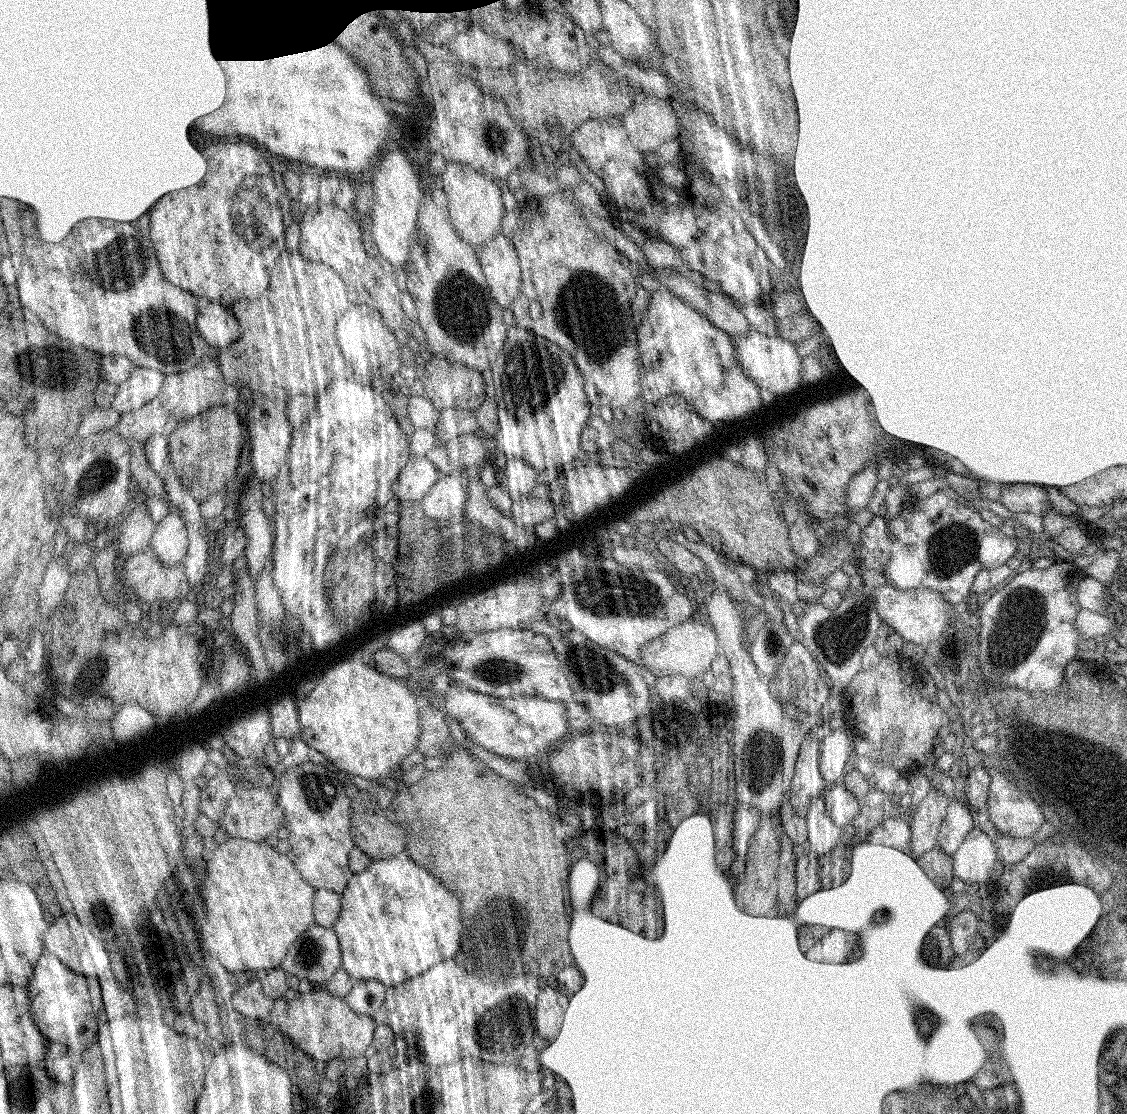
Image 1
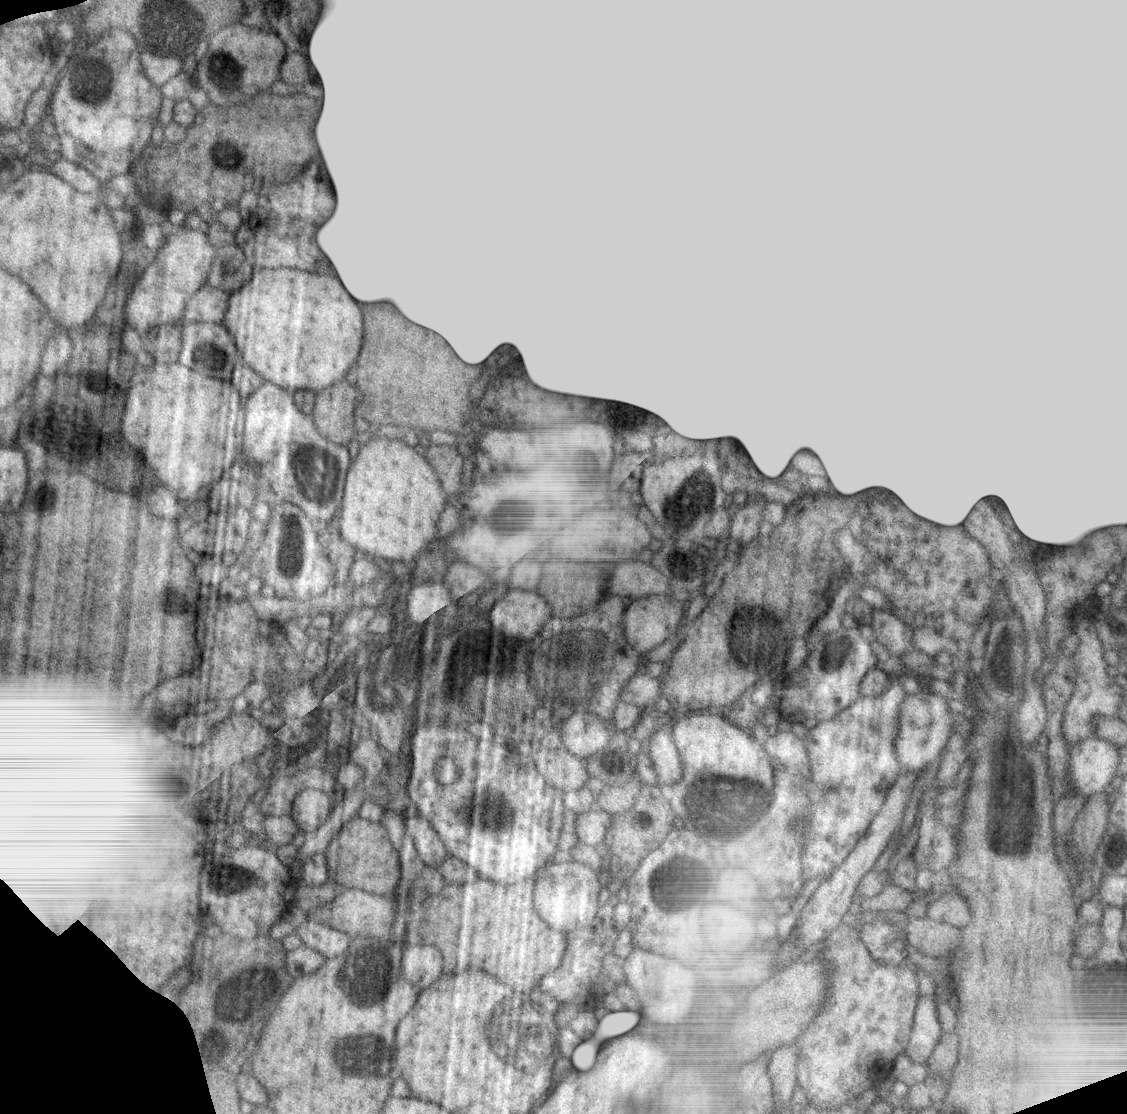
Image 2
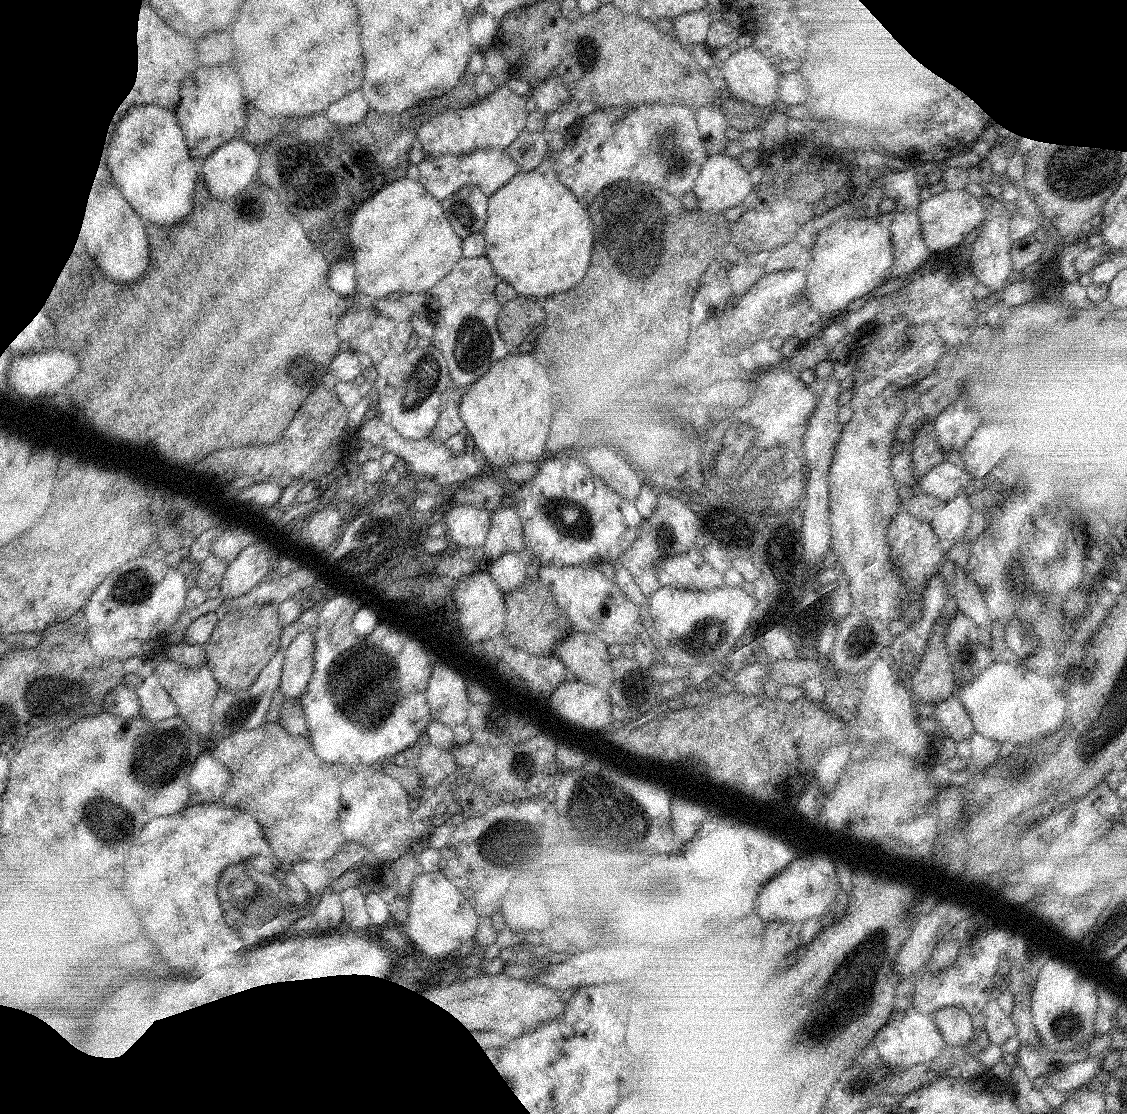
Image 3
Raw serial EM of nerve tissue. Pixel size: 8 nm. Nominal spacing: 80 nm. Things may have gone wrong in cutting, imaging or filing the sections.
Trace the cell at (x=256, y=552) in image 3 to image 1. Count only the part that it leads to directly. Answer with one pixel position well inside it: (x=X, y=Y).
(x=171, y=538)

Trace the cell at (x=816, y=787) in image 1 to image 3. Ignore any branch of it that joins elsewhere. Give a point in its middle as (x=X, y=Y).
(x=926, y=454)

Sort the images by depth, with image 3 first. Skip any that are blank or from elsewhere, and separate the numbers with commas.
3, 2, 1

